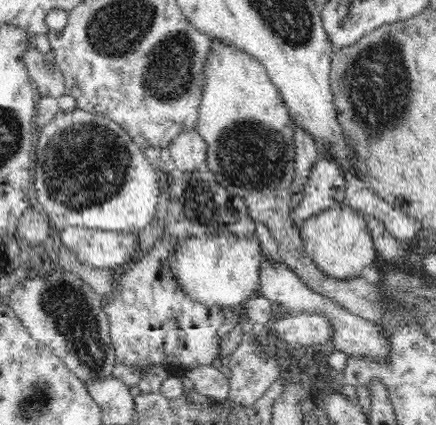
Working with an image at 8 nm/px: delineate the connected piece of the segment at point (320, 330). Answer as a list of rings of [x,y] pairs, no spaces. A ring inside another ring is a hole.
[[[316,312],[292,313],[288,318],[273,319],[275,332],[285,345],[298,344],[298,348],[323,344],[332,340],[333,329],[324,314]]]

